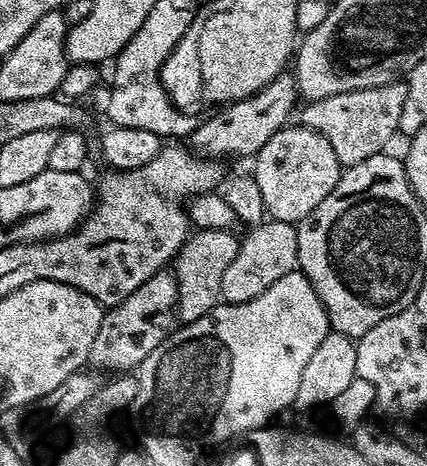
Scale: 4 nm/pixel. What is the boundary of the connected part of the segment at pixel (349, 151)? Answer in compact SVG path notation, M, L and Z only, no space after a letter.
M401 80L398 82L391 82L390 84L386 84L385 86L379 86L378 88L362 88L361 90L355 90L354 92L338 92L338 96L326 96L322 100L314 100L313 102L308 102L305 105L305 110L301 109L298 114L298 122L299 125L308 126L314 132L318 132L322 135L322 137L326 140L326 144L330 144L330 148L334 148L334 156L338 156L338 160L340 161L341 167L347 168L353 166L354 164L358 164L358 160L366 160L370 156L374 156L375 154L381 153L385 149L384 146L388 141L391 140L392 137L397 137L398 131L400 129L400 117L402 116L402 104L406 104L406 92L408 91L408 83L407 81Z

